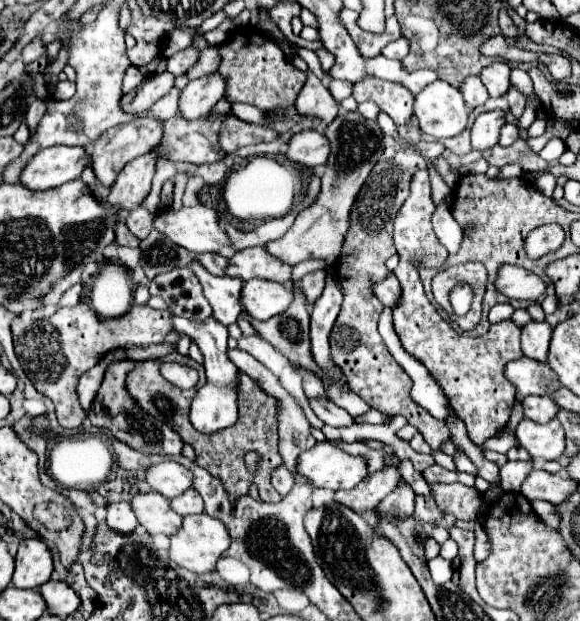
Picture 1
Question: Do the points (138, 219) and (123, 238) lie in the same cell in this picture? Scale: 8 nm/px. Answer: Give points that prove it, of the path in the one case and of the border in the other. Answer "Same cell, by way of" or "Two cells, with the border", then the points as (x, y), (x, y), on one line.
Two cells, with the border (125, 219), (126, 227), (128, 227), (128, 229), (130, 229), (130, 231), (134, 235), (136, 235), (138, 239), (141, 240)

